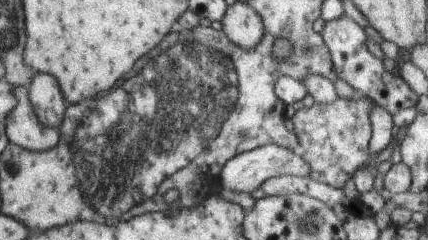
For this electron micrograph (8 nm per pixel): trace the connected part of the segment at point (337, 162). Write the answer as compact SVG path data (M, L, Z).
M339 97L333 104L319 104L315 101L313 107L303 107L295 111L292 127L295 128L295 136L299 137L299 153L309 164L308 177L311 180L342 189L355 170L368 163L372 135L369 116L373 106L375 101L369 97L361 100L345 100Z

